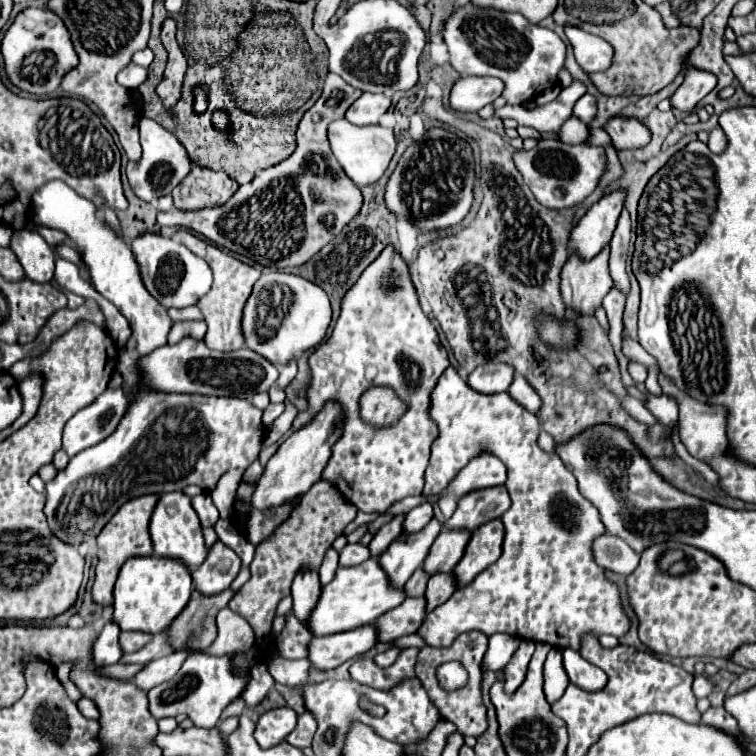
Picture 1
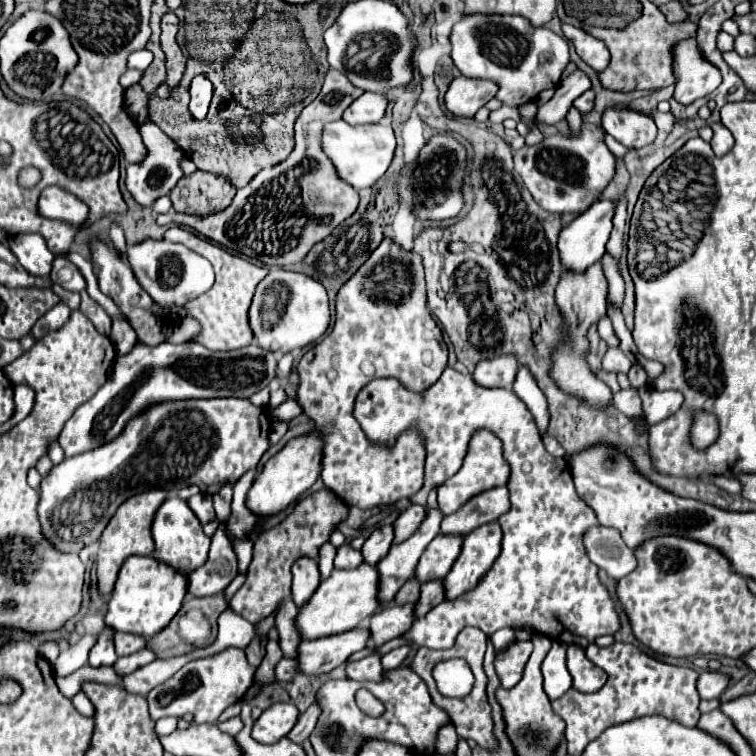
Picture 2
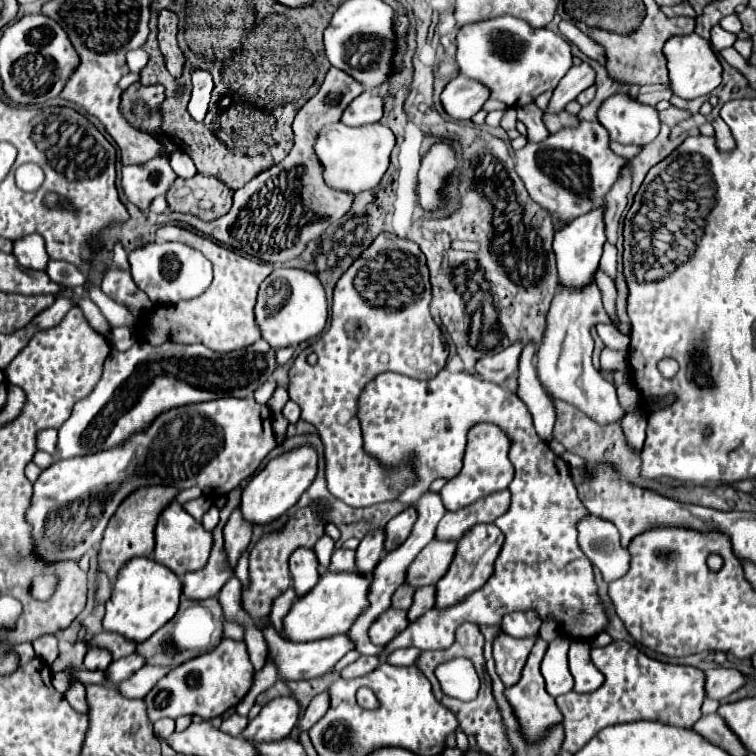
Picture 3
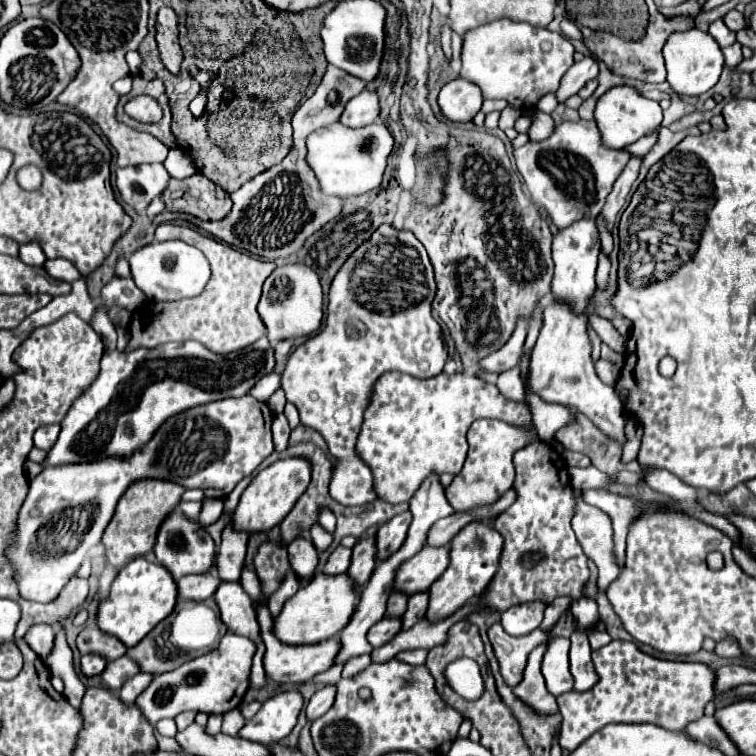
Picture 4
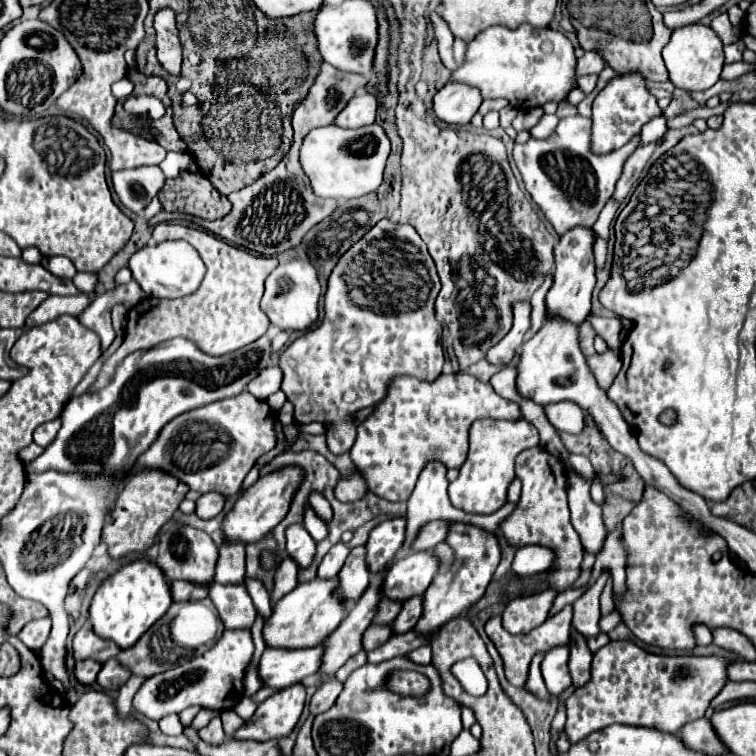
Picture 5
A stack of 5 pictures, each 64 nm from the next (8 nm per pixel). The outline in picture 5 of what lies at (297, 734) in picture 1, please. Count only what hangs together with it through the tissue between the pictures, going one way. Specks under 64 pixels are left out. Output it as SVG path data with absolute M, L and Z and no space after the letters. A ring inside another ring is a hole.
M330 680L330 682L324 682L322 686L318 686L316 694L312 696L312 702L310 702L310 712L316 716L316 714L322 714L326 712L338 698L338 694L342 692L342 682L338 680Z

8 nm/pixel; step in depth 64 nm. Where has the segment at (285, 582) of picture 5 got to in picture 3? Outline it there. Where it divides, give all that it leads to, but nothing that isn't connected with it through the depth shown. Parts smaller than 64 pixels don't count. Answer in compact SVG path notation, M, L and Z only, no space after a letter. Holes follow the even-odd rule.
M290 586L284 594L280 594L276 600L274 600L274 604L272 604L272 612L270 612L270 620L272 620L272 624L280 630L280 620L284 618L284 612L288 612L288 608L292 606L292 600L296 598L296 592L294 592L294 588Z

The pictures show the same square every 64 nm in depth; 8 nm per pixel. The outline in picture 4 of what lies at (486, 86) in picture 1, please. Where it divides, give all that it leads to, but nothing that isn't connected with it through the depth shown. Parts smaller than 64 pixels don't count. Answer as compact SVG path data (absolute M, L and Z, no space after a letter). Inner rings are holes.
M456 78L444 84L444 88L440 90L438 106L448 120L470 122L482 106L482 92L476 84L464 78Z

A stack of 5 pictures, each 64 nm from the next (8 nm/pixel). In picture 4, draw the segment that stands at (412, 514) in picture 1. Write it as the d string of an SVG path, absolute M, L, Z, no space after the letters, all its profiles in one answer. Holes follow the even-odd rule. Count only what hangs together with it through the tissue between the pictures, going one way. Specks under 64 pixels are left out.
M404 512L404 514L394 516L392 520L388 520L386 524L382 524L378 528L378 534L376 534L376 560L386 560L388 556L392 556L402 546L402 542L406 540L410 520L412 520L410 512Z

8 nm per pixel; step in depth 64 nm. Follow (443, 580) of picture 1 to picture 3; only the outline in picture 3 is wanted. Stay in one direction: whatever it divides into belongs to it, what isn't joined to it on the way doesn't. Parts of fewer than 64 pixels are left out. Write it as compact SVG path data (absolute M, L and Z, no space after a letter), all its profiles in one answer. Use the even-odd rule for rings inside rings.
M434 586L418 588L414 594L414 602L408 610L408 620L416 622L424 612L428 612L434 606Z

